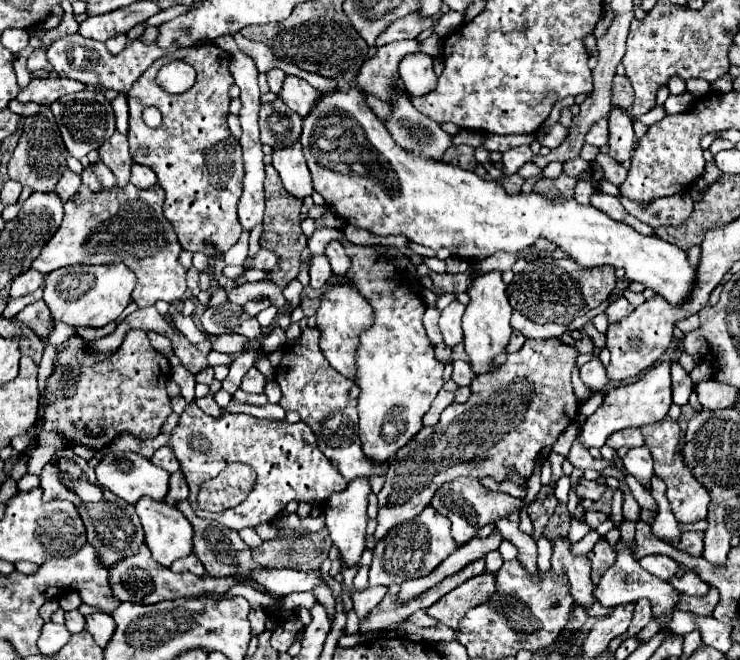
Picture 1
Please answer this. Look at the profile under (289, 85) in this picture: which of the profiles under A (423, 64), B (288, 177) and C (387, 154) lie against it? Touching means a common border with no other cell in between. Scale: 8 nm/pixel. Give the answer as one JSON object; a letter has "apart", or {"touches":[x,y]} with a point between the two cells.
{"A":"apart","B":"apart","C":{"touches":[311,106]}}

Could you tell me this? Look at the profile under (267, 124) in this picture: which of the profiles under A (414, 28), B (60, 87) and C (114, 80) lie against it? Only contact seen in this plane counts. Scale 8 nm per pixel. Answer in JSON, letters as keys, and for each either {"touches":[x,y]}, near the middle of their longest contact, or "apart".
{"A":"apart","B":"apart","C":"apart"}

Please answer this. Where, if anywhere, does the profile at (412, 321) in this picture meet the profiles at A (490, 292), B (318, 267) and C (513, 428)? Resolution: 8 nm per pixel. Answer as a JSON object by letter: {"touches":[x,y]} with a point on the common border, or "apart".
{"A":"apart","B":{"touches":[314,256]},"C":{"touches":[404,446]}}

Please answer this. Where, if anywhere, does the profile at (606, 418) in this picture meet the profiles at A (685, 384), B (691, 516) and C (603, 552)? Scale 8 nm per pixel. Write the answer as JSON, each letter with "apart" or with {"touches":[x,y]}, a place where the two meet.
{"A":{"touches":[671,382]},"B":{"touches":[654,422]},"C":"apart"}

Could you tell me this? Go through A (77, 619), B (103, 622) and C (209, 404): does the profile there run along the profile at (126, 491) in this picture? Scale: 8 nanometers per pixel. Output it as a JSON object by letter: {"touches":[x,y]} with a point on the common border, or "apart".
{"A":"apart","B":"apart","C":"apart"}

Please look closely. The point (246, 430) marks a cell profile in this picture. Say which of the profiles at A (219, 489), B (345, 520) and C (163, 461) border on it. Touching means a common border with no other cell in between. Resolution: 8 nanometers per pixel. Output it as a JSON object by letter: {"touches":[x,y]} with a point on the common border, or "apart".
{"A":{"touches":[214,478]},"B":{"touches":[335,491]},"C":{"touches":[174,456]}}

